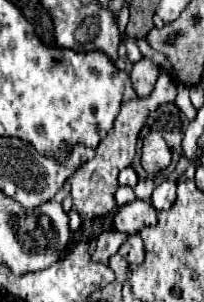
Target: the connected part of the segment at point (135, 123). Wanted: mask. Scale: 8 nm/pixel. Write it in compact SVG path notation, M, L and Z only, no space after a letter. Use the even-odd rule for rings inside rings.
M163 73L163 75L159 75L157 87L153 89L153 93L149 97L127 101L121 105L121 111L115 119L113 129L107 133L107 137L99 143L99 147L95 151L95 159L91 159L87 165L79 167L75 171L75 175L69 179L71 195L73 195L73 209L77 209L81 217L101 217L101 215L107 215L109 211L113 211L115 191L119 187L117 175L121 169L131 165L131 161L135 157L135 147L137 147L137 137L139 137L141 127L145 125L151 111L155 111L163 103L173 103L175 95L177 95L175 81Z

